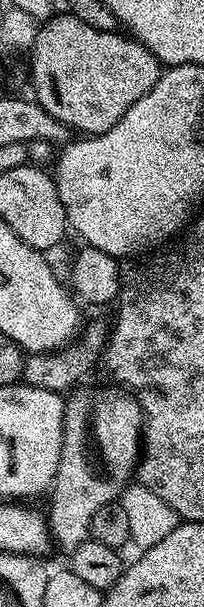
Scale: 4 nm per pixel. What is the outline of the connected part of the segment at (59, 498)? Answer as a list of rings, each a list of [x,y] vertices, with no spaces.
[[[84,389],[81,393],[73,392],[71,396],[64,402],[64,430],[62,431],[62,455],[58,459],[58,471],[56,477],[52,480],[50,486],[50,494],[52,493],[52,502],[48,505],[46,510],[46,518],[48,524],[51,526],[51,540],[54,542],[55,548],[64,549],[64,553],[71,555],[74,547],[78,547],[78,543],[89,540],[92,536],[92,516],[94,511],[98,511],[98,507],[106,507],[113,504],[124,492],[130,482],[133,480],[137,464],[142,456],[142,426],[144,424],[144,414],[140,412],[140,404],[137,403],[136,398],[131,395],[123,395],[119,397],[115,393],[117,390],[112,389]]]

